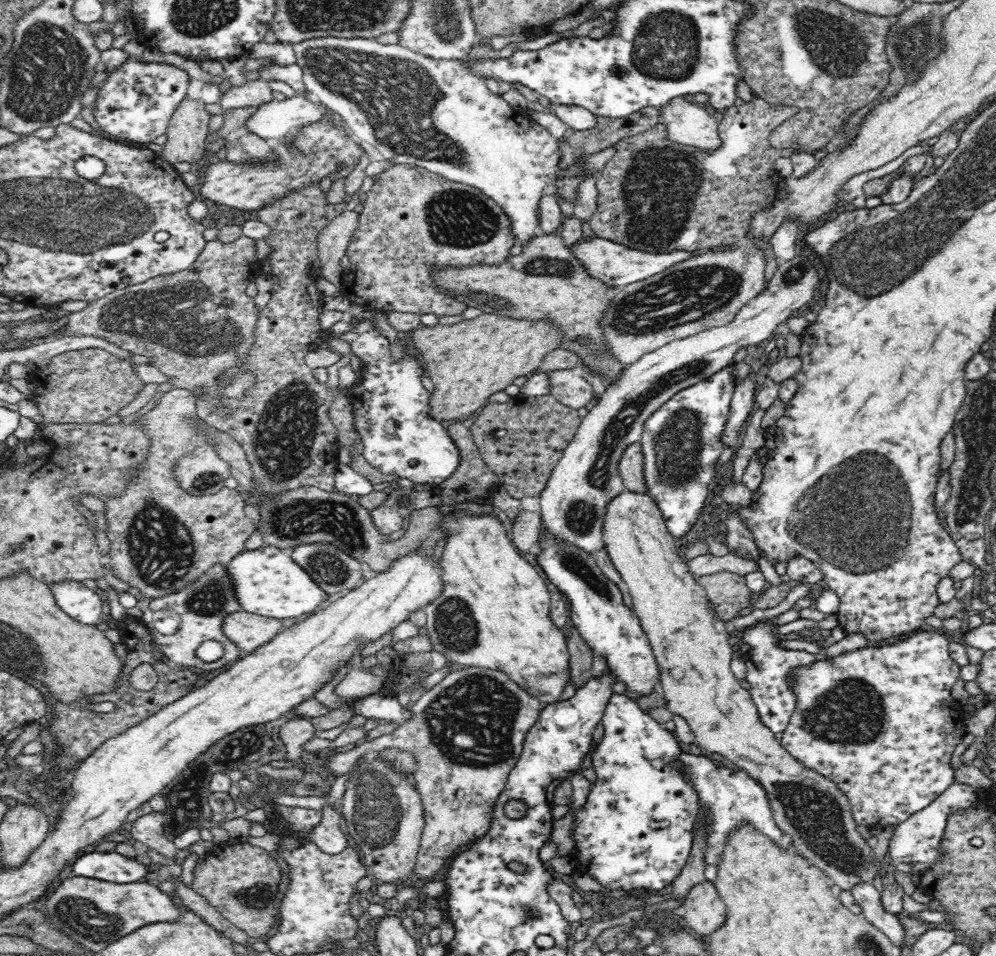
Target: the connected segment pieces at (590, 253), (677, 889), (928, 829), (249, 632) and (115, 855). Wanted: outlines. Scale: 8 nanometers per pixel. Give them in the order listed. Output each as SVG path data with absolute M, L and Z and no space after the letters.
M582 236L577 242L570 247L571 254L579 261L580 267L584 267L588 271L588 275L602 281L605 285L612 288L620 288L626 284L632 284L658 272L666 270L674 266L674 264L682 263L684 260L690 259L694 254L702 252L670 252L666 254L657 254L650 252L641 252L627 248L622 244L616 244L613 240L606 240L598 236Z
M696 833L689 859L686 860L686 864L680 870L680 874L674 878L669 887L673 898L684 898L695 884L706 880L704 877L704 869L706 867L706 863L704 863L704 848L706 848L704 835Z
M952 783L929 806L909 816L902 824L897 825L888 841L887 860L891 863L934 862L941 854L938 851L946 828L946 816L961 809L972 807L977 800L976 787L968 784Z
M238 610L222 620L222 633L238 651L253 653L282 630L282 620Z
M86 852L70 865L70 876L97 878L118 884L138 882L146 874L144 864L119 852Z

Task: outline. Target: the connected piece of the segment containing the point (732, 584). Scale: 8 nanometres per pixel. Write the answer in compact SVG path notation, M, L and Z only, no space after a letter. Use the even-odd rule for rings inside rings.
M728 571L704 575L697 583L707 592L711 605L724 621L732 620L738 612L749 606L755 595L751 592L744 577Z

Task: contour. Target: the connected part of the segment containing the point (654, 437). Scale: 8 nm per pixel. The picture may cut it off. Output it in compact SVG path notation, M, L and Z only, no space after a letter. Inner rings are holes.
M730 366L722 368L718 373L708 376L704 381L683 388L667 400L642 426L642 455L644 455L644 485L646 494L656 501L668 532L677 542L690 540L690 529L696 524L698 515L704 506L708 491L712 488L718 475L718 460L726 448L725 436L732 397L737 385Z

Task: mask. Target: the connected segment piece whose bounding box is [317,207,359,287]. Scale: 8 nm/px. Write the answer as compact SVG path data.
M349 210L342 212L323 230L318 232L317 246L319 261L317 276L340 287L345 273L341 259L346 255L354 231L358 229L359 214Z

